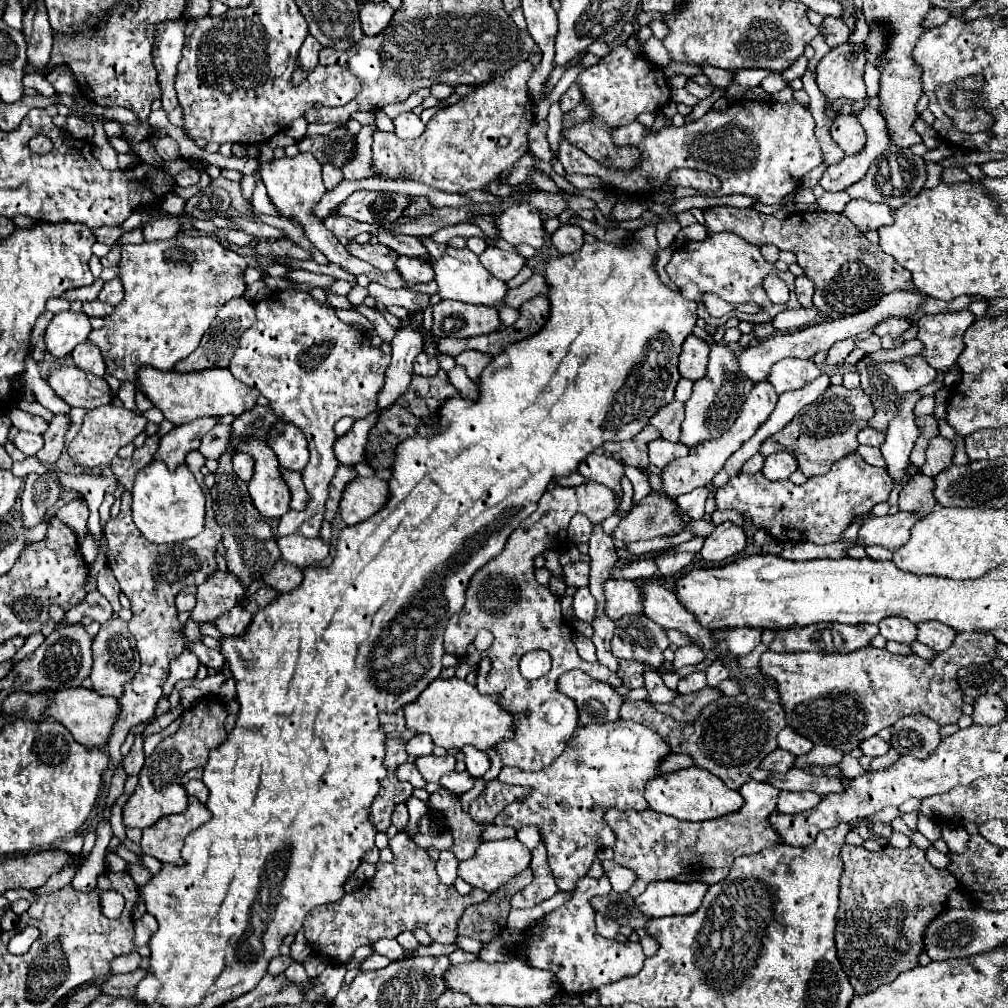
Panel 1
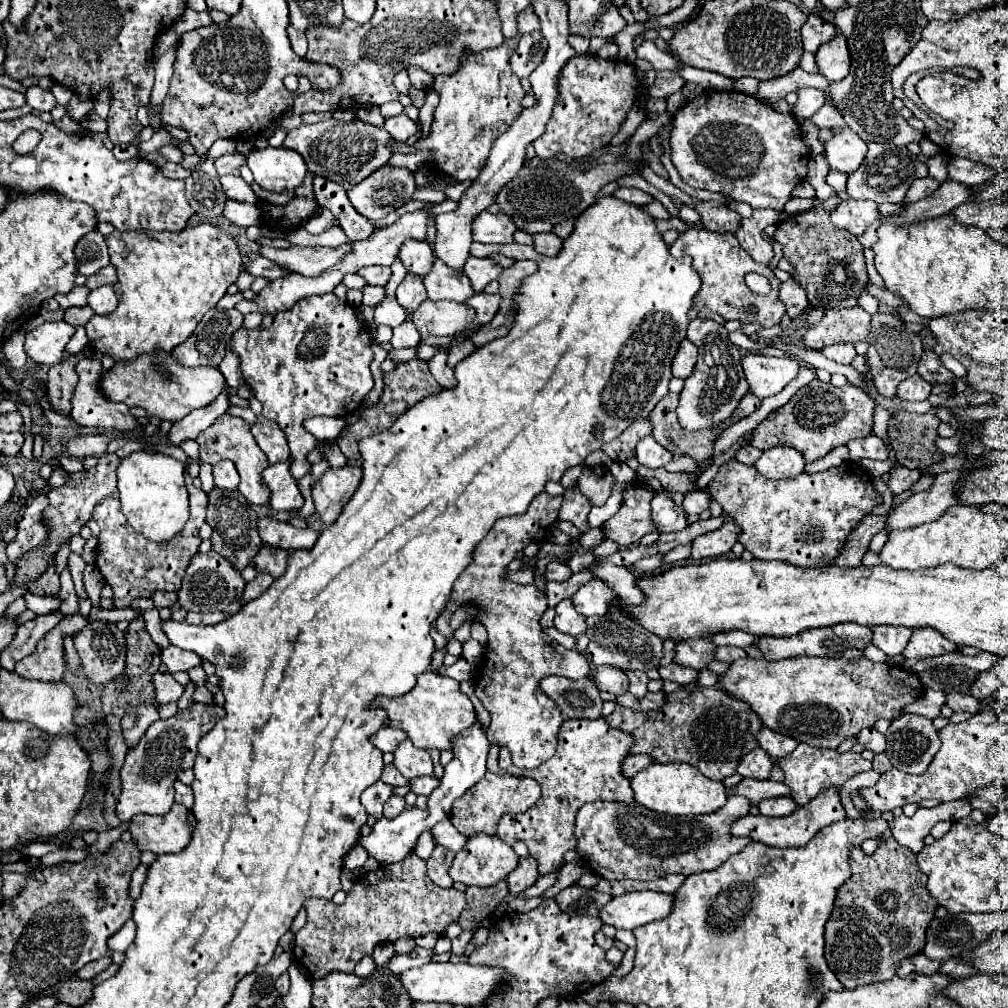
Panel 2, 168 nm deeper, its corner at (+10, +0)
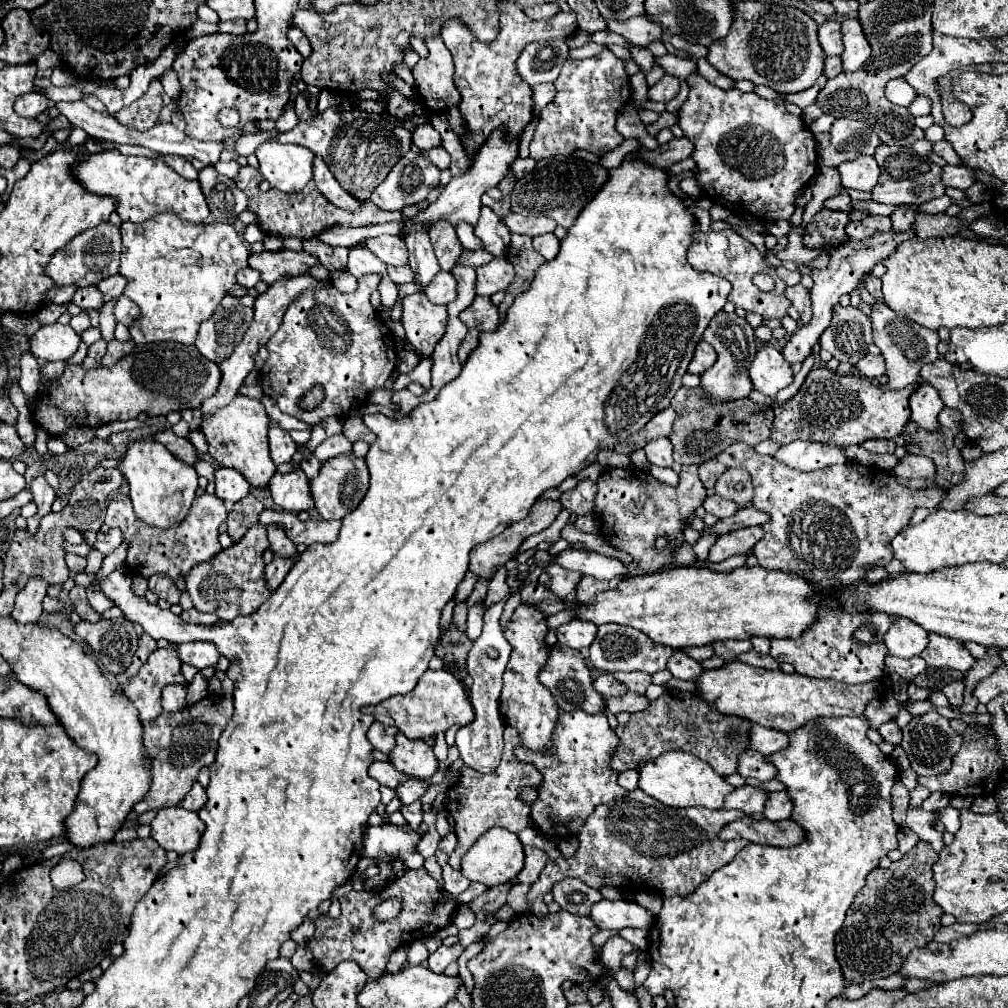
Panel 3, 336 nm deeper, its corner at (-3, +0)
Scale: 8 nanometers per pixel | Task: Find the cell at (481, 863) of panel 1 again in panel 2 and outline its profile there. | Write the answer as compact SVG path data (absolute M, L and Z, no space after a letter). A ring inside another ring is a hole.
M475 834L457 852L449 874L451 874L451 878L455 882L463 882L465 886L481 886L481 888L487 888L487 886L495 886L499 880L507 878L507 874L513 868L517 868L517 862L519 862L519 856L513 852L513 848L507 846L505 842L501 842L497 836Z

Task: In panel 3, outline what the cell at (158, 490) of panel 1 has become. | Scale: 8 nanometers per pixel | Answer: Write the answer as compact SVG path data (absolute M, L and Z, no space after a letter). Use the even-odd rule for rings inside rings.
M152 438L130 442L122 458L120 470L128 480L130 500L134 504L134 512L138 520L146 522L148 526L168 530L178 526L188 516L198 490L198 474L190 464L170 454L166 446L162 446L160 442L154 442Z

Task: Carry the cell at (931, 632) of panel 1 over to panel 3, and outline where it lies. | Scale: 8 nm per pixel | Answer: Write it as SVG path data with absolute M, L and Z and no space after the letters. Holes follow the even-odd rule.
M930 634L928 638L930 638L930 644L920 654L920 658L924 658L928 666L932 666L932 668L948 666L948 668L968 672L970 666L976 662L962 642L940 636L940 634Z

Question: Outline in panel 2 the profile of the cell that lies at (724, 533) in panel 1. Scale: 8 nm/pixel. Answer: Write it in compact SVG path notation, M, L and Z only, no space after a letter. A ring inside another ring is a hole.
M727 520L719 530L713 530L709 534L705 534L705 536L697 536L693 540L693 554L691 556L695 560L723 556L737 542L739 534L741 534L741 528L733 520Z

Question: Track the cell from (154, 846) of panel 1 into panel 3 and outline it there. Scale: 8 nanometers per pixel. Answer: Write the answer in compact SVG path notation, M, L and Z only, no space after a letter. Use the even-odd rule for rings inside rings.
M168 806L158 810L150 824L152 838L164 848L176 854L186 854L198 848L202 832L206 830L198 812L190 812L182 806Z

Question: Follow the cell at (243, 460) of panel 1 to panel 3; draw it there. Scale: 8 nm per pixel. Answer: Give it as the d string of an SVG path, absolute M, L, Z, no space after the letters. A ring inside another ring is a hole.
M216 468L216 496L220 500L238 502L244 496L248 496L250 484L248 480L234 468Z

